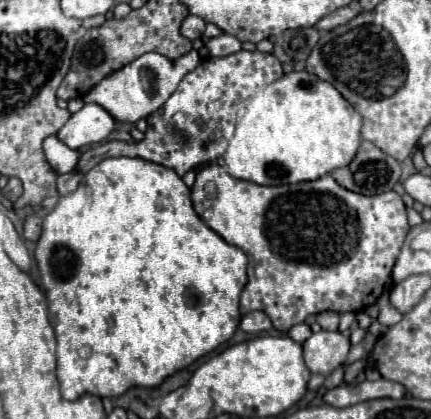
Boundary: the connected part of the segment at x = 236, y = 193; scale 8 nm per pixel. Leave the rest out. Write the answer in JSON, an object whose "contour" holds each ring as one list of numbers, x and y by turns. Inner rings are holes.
{"contour":[[208,164,206,168,202,168,196,174,196,182,192,186,192,202,194,202,194,210,198,212,198,216,216,234,220,234,228,244,242,248,246,252,248,260,250,260,250,282,242,290,240,312,246,314,246,312,262,310,270,316,274,328,280,330,280,332,288,332,294,324,304,322,308,314,320,314,320,312,326,312,326,310,332,310,332,312,358,312,358,310,364,310,366,306,374,304,380,298,380,294,384,290,384,284,388,282,388,278,392,274,392,268,396,264,396,256,400,252,402,240,410,232,410,224,408,224,408,218,406,218,406,206,404,206,400,194,396,194,396,192,384,192,384,194,376,194,376,196,356,194,356,192,350,192,350,190,342,188,330,174,322,176,316,182,302,182,302,184,298,184,298,188,288,186,288,184,286,186,260,186,260,184,254,184,254,182,230,178,230,174,220,164]]}

